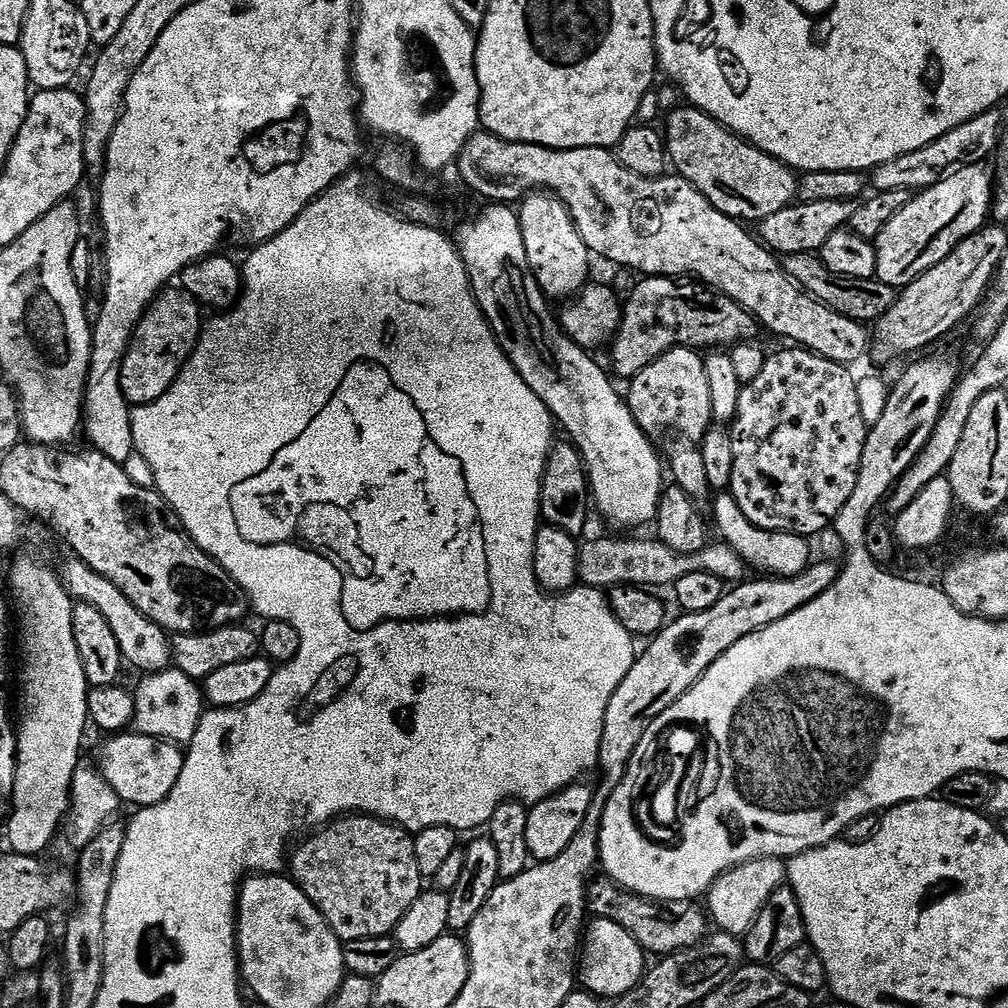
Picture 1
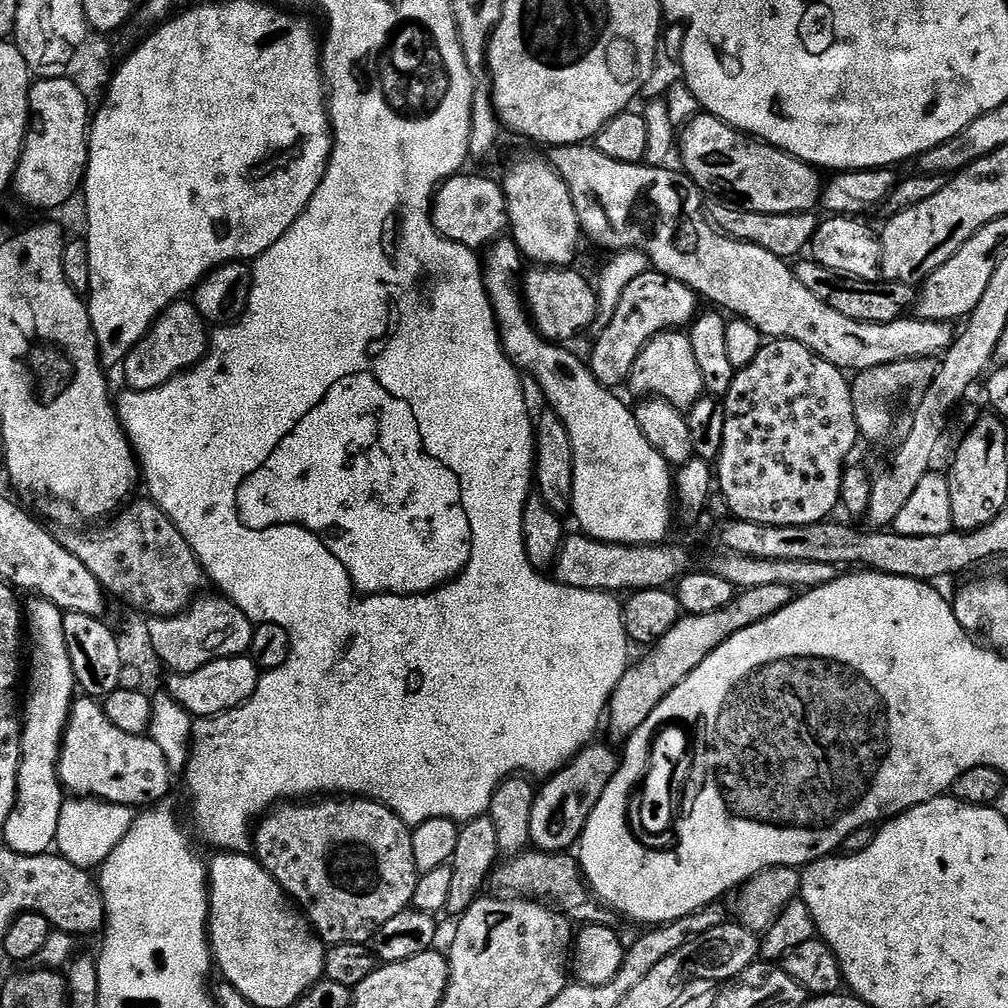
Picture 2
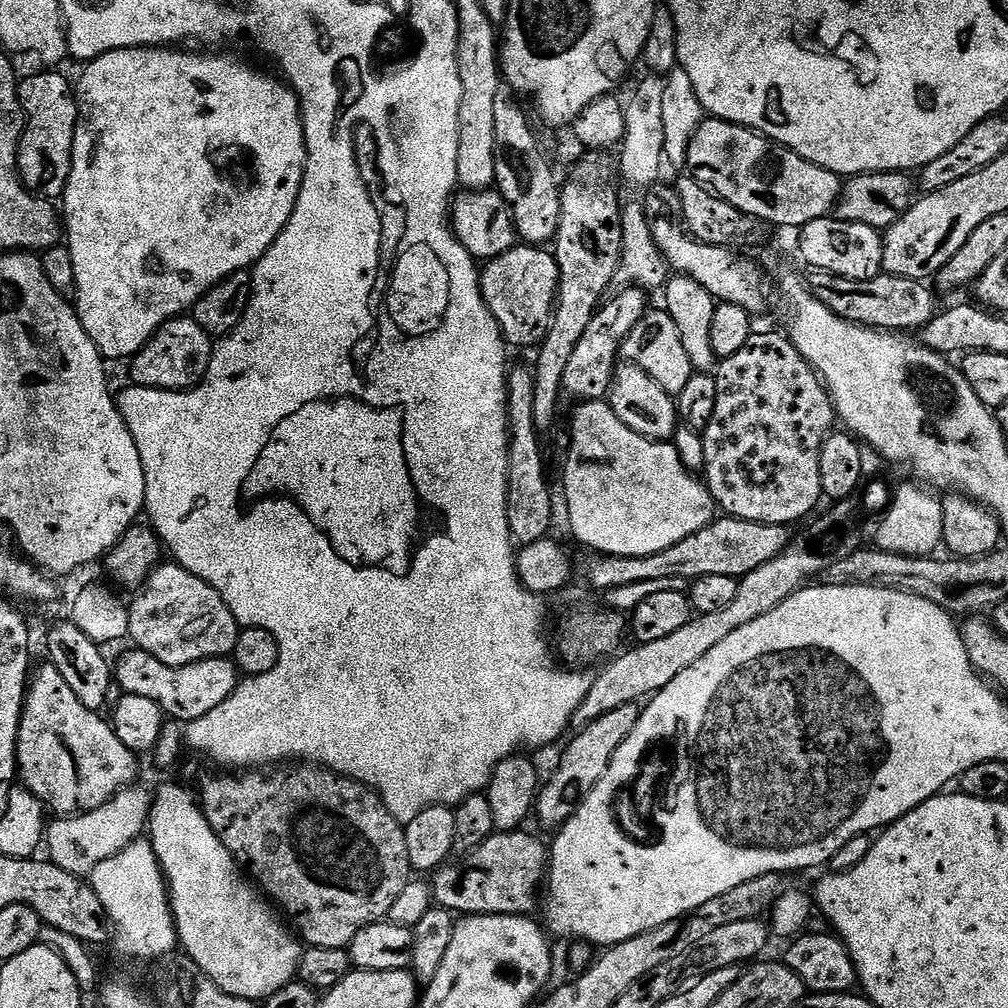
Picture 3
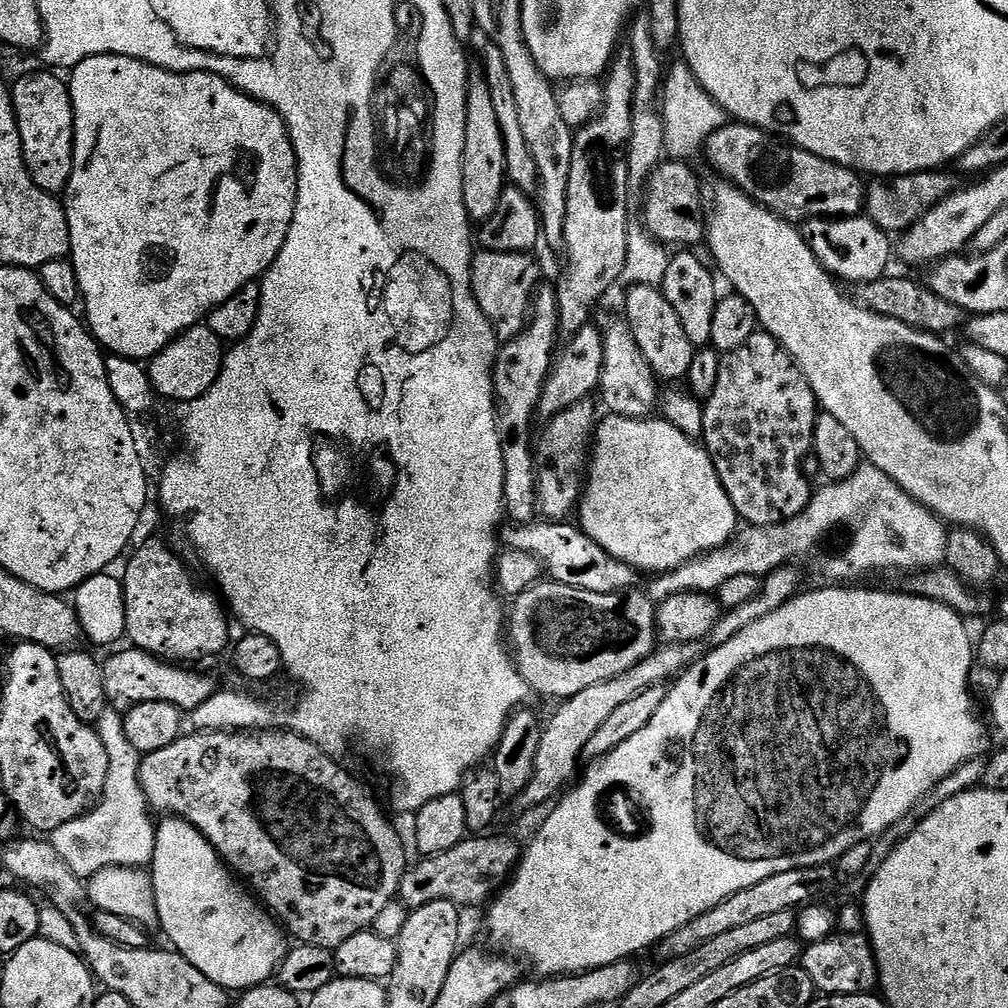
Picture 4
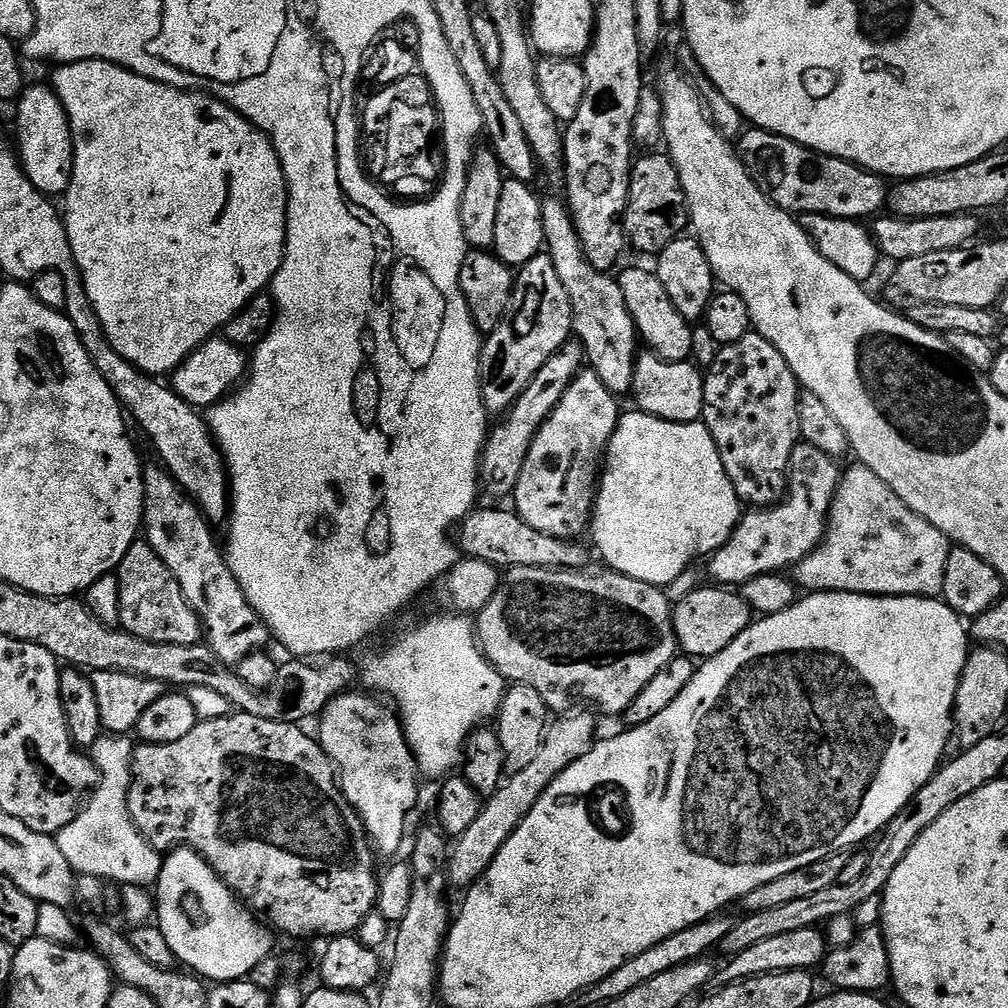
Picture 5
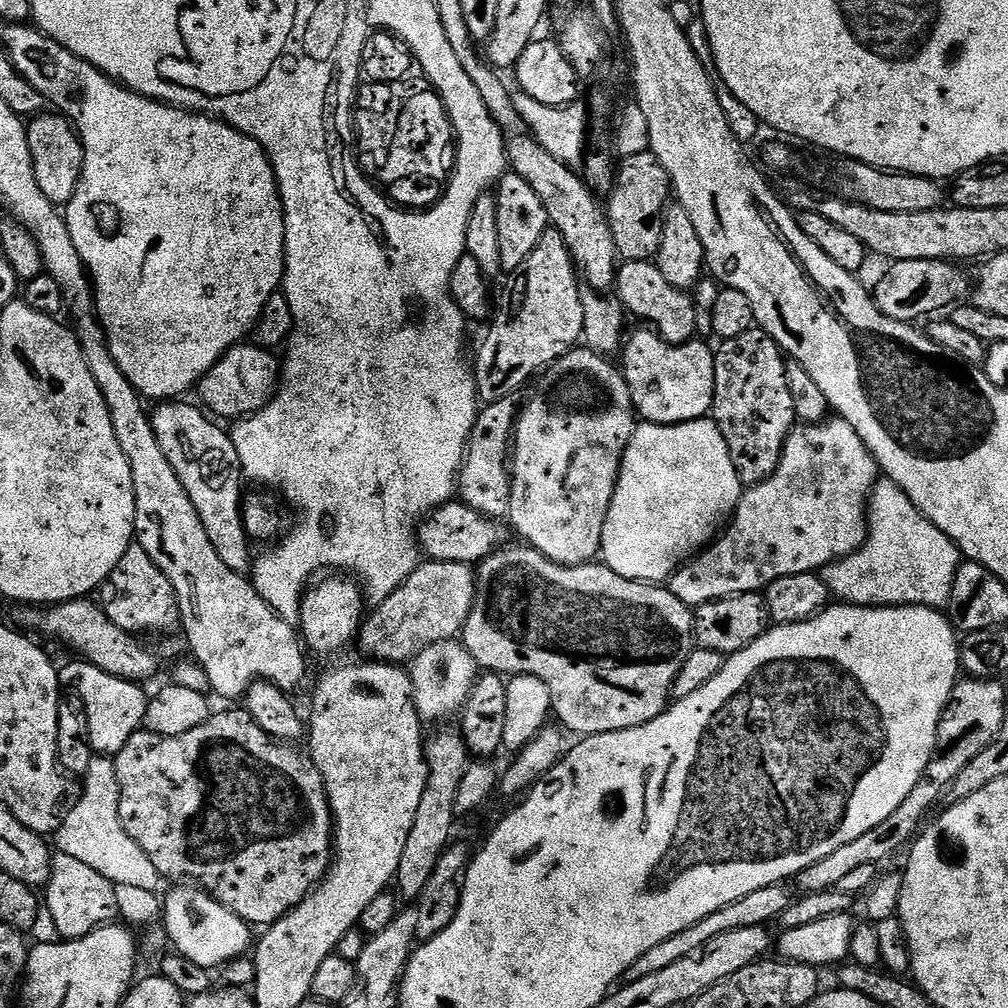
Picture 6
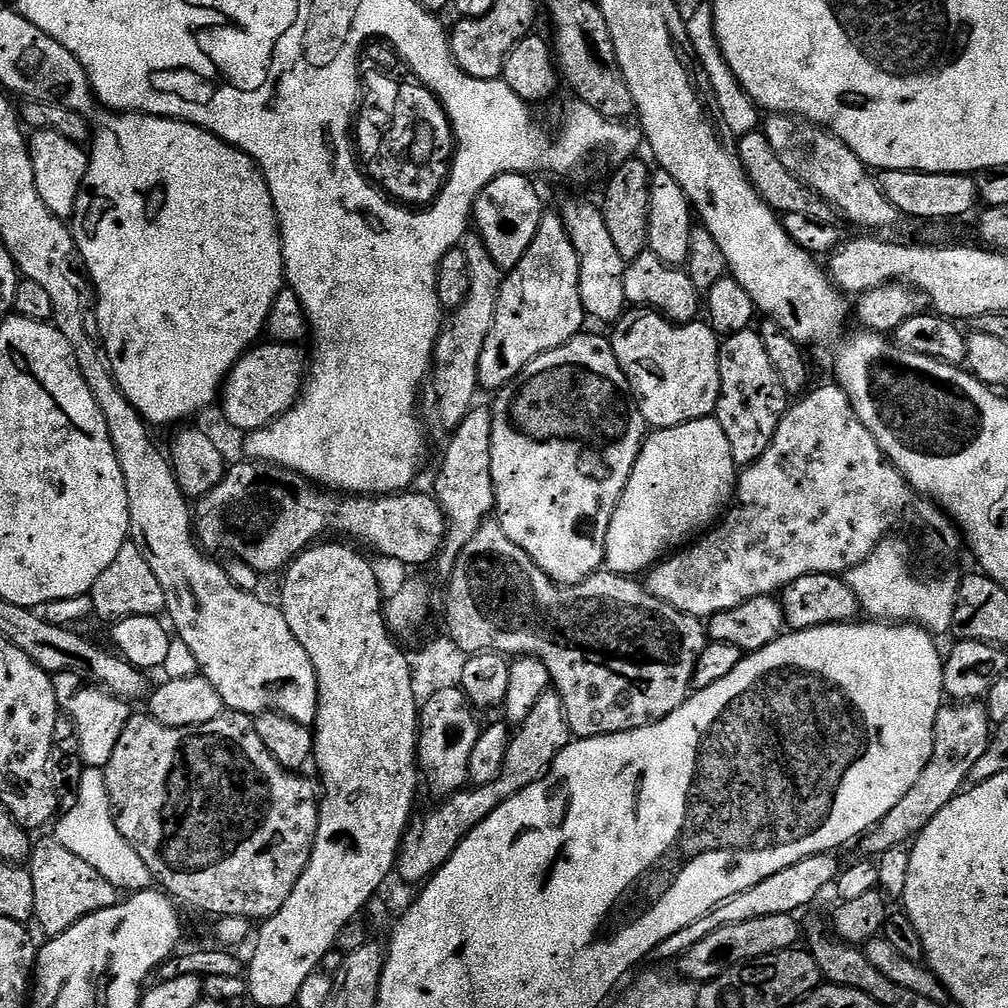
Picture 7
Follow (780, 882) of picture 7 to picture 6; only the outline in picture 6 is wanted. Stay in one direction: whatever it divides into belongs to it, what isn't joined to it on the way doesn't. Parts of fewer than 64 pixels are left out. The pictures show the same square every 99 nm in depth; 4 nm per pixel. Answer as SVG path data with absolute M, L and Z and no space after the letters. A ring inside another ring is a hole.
M783 883L771 884L762 890L754 890L754 894L746 894L746 898L738 898L738 902L730 902L730 906L722 906L722 910L714 910L714 914L706 914L706 918L702 918L702 922L694 922L694 926L686 926L686 930L682 930L680 933L666 938L666 942L658 942L658 946L646 950L646 954L642 954L642 958L638 958L638 962L634 962L634 966L630 966L630 970L626 970L623 979L627 982L638 982L638 978L646 978L649 974L659 974L666 966L671 966L673 962L679 962L681 958L694 954L694 950L706 946L706 942L710 942L710 938L718 938L718 934L726 934L726 930L738 930L750 926L763 928L771 925L771 920L773 923L788 909L790 896L784 893L784 888Z

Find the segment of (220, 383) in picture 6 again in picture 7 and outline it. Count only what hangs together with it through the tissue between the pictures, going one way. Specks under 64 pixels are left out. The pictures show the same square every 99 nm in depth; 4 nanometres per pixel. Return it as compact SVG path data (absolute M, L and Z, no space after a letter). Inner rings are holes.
M260 342L249 348L224 377L223 419L247 434L267 428L277 418L285 416L299 400L306 379L306 356L300 351L294 344L271 342Z

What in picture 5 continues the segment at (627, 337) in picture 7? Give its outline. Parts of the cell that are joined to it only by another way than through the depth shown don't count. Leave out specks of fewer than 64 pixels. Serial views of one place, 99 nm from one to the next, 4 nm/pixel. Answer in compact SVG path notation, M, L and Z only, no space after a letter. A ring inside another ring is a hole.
M655 354L637 355L636 374L631 395L636 396L639 411L663 420L696 422L704 415L704 377L695 363L688 360L670 362Z

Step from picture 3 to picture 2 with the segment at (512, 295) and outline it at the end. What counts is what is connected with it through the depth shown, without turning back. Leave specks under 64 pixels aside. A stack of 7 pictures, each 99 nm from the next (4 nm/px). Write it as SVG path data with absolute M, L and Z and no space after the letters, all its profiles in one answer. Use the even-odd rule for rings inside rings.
M551 266L533 267L533 272L529 271L522 280L522 295L524 303L531 315L532 323L535 324L541 336L545 340L553 342L568 342L564 340L572 340L579 332L587 333L591 329L596 320L596 312L599 310L599 302L597 300L597 289L594 287L593 281L587 280L580 272L575 272L575 267L553 268Z

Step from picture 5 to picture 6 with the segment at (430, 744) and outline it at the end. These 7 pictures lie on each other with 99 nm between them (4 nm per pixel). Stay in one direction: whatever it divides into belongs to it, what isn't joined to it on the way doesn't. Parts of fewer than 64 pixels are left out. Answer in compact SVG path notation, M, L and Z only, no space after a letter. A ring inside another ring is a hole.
M445 642L422 650L422 654L418 654L415 660L411 661L410 675L421 721L444 720L447 716L455 717L463 709L472 689L472 683L477 678L478 665L473 662L471 654L464 649L463 643Z

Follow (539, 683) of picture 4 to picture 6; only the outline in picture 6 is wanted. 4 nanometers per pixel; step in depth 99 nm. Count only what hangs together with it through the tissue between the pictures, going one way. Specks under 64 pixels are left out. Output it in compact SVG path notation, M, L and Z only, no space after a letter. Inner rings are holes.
M505 546L499 548L498 551L492 552L486 559L481 560L475 569L476 597L470 614L464 623L462 633L464 649L471 654L473 662L481 669L489 672L499 672L508 678L514 676L542 678L542 682L546 682L546 686L550 690L550 702L555 719L557 716L561 720L559 723L569 733L571 733L570 731L577 732L577 737L580 738L597 736L607 732L621 732L627 728L637 728L661 716L670 703L669 697L672 694L672 687L686 662L686 658L694 651L693 609L678 598L674 598L674 594L667 586L649 584L643 580L622 578L622 574L610 570L608 565L603 562L566 566L565 564L556 564L531 546L519 547Z

